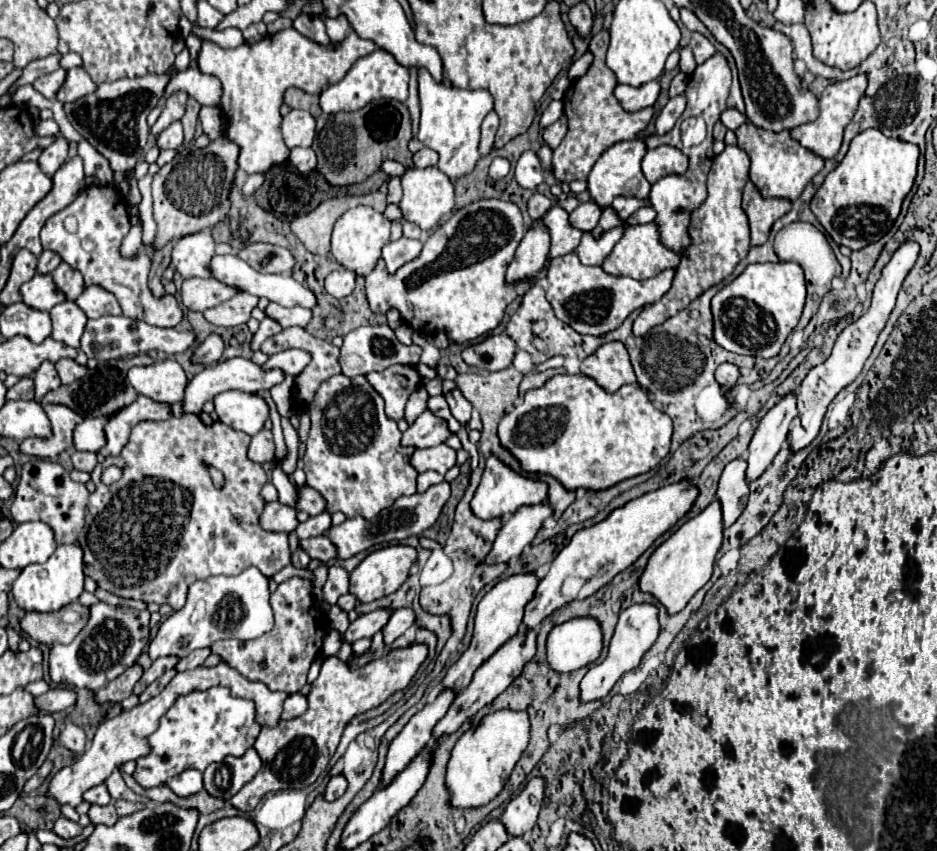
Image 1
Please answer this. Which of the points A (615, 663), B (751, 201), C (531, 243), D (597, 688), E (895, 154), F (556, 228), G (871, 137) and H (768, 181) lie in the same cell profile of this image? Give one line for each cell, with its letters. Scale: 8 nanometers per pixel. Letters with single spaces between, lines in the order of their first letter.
A D
B
C
E G
F
H

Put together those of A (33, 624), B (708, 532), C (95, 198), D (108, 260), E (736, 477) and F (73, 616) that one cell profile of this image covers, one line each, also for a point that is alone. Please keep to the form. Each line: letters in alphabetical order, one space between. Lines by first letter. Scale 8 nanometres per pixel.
A F
B
C D
E

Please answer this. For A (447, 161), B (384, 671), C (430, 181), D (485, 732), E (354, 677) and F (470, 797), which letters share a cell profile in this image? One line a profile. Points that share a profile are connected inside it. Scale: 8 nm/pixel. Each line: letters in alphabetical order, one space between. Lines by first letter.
A
B E
C
D F

